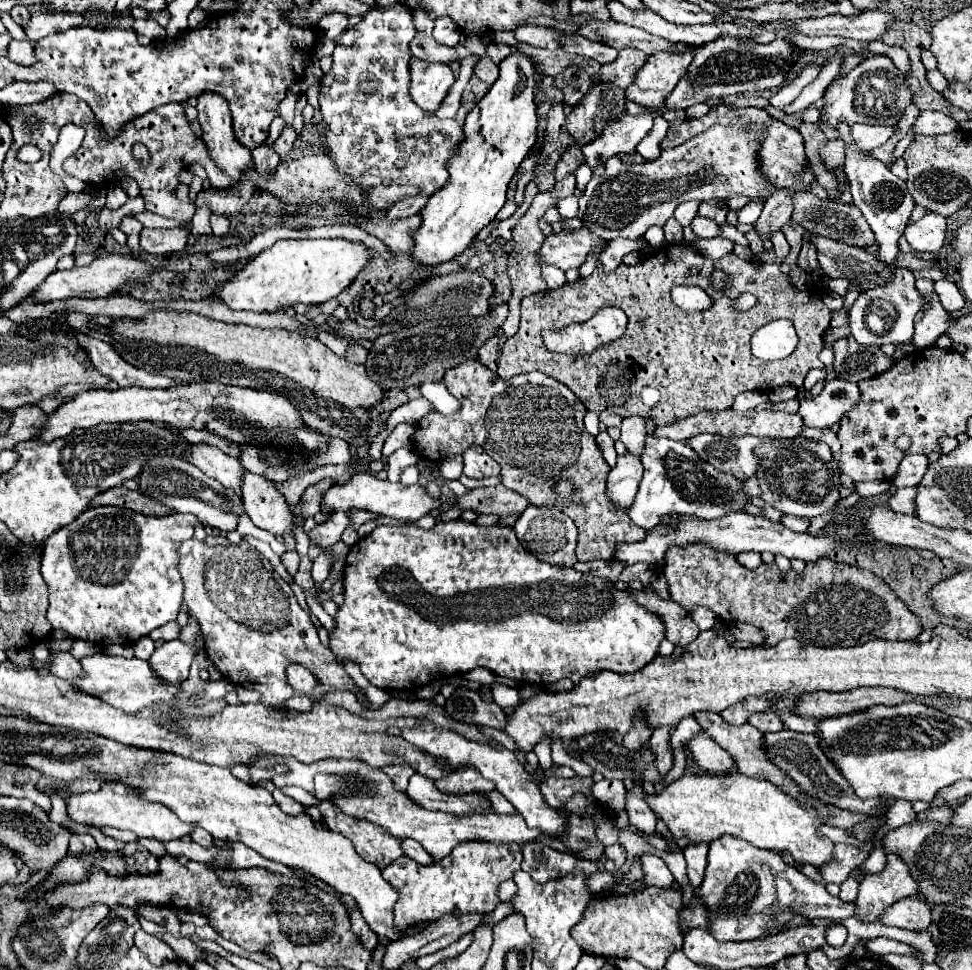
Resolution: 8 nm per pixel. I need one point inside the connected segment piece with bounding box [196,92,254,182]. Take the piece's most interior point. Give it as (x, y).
(214, 116)

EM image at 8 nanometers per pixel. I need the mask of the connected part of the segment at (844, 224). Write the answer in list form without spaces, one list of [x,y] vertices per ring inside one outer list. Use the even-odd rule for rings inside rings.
[[[800,192],[794,200],[792,220],[798,222],[800,226],[804,226],[806,232],[814,232],[818,236],[828,236],[832,240],[838,240],[838,242],[844,242],[844,244],[850,244],[850,246],[860,246],[860,248],[874,246],[876,248],[874,234],[872,234],[868,222],[864,220],[862,212],[854,206],[848,206],[848,204],[842,204],[842,202],[836,202],[836,200],[830,200],[830,198],[820,200],[816,196],[806,196],[804,192]]]

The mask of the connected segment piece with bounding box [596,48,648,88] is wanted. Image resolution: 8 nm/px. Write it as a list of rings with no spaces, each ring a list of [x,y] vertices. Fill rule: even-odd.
[[[624,48],[620,50],[618,58],[610,64],[604,64],[600,68],[600,72],[596,74],[596,78],[612,82],[620,88],[628,88],[630,84],[634,84],[634,76],[638,72],[638,68],[642,68],[642,64],[646,64],[648,56],[636,48]]]

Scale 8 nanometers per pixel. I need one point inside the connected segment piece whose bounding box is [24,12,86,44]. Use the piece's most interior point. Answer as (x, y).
(41, 24)

